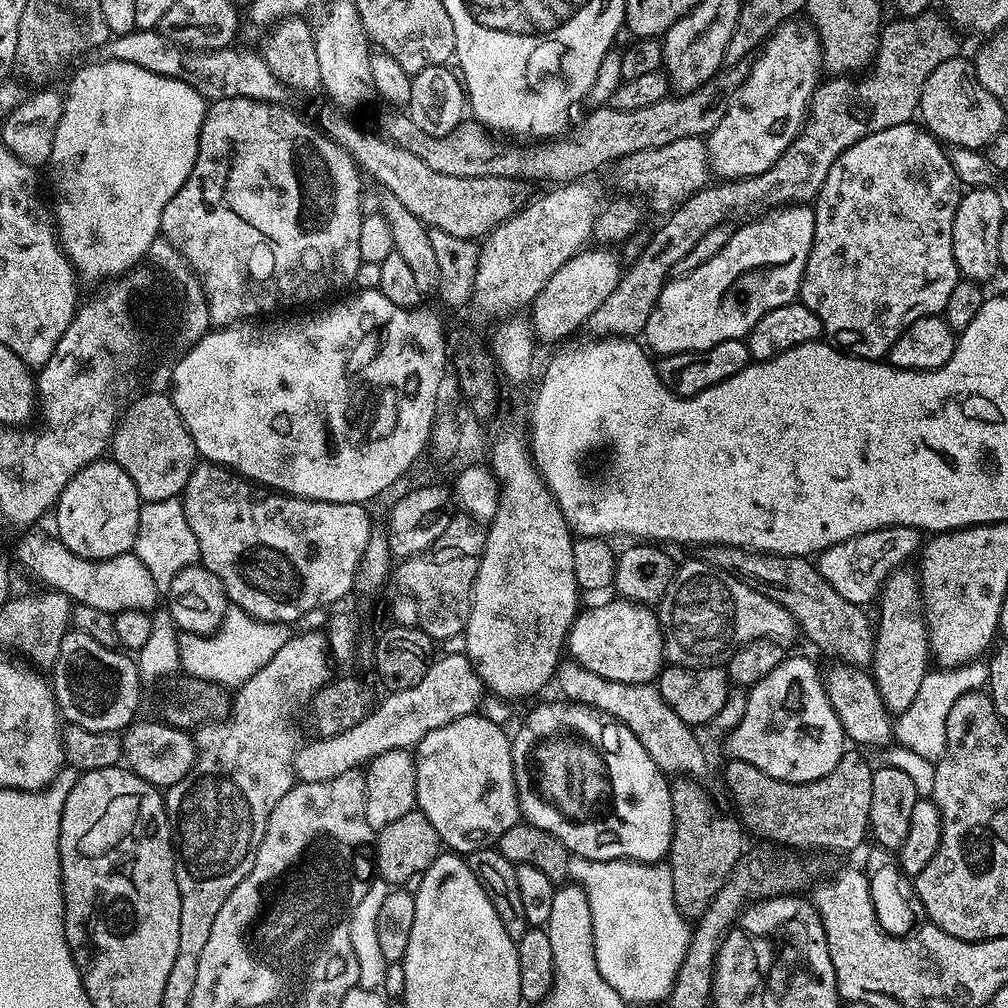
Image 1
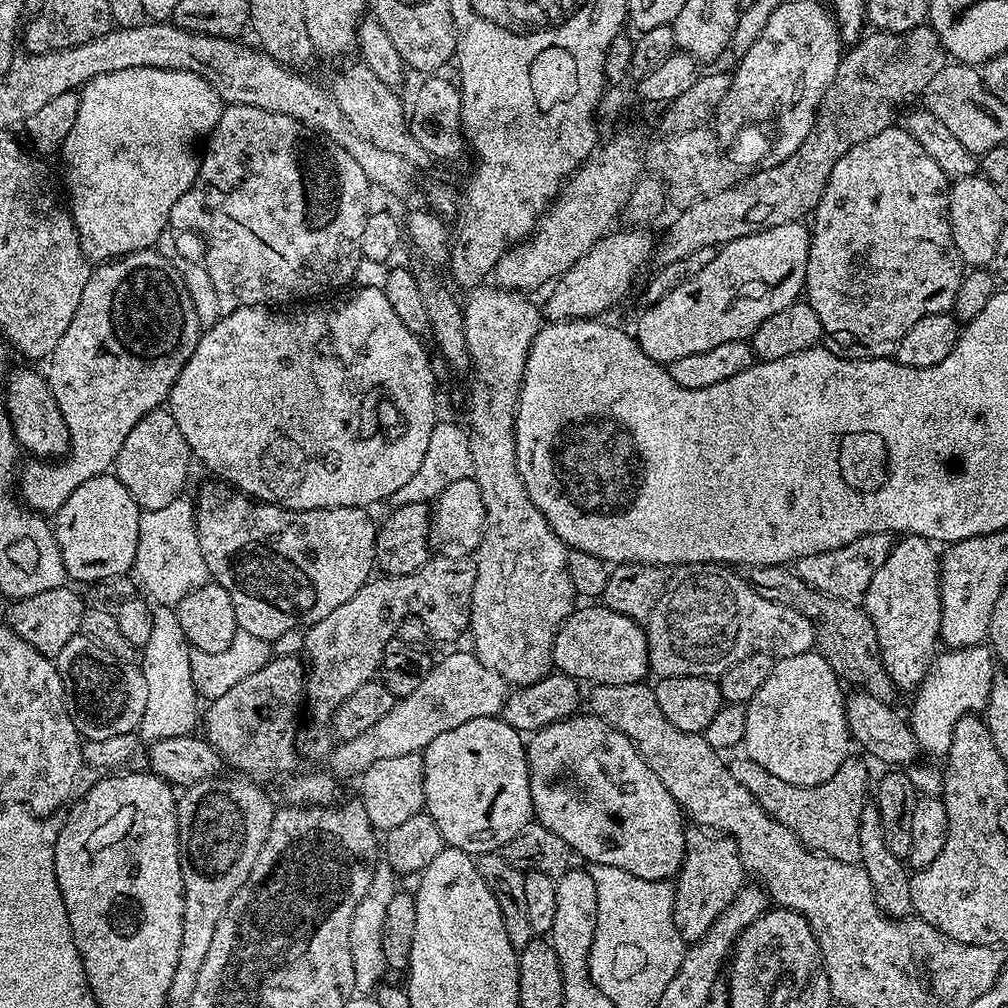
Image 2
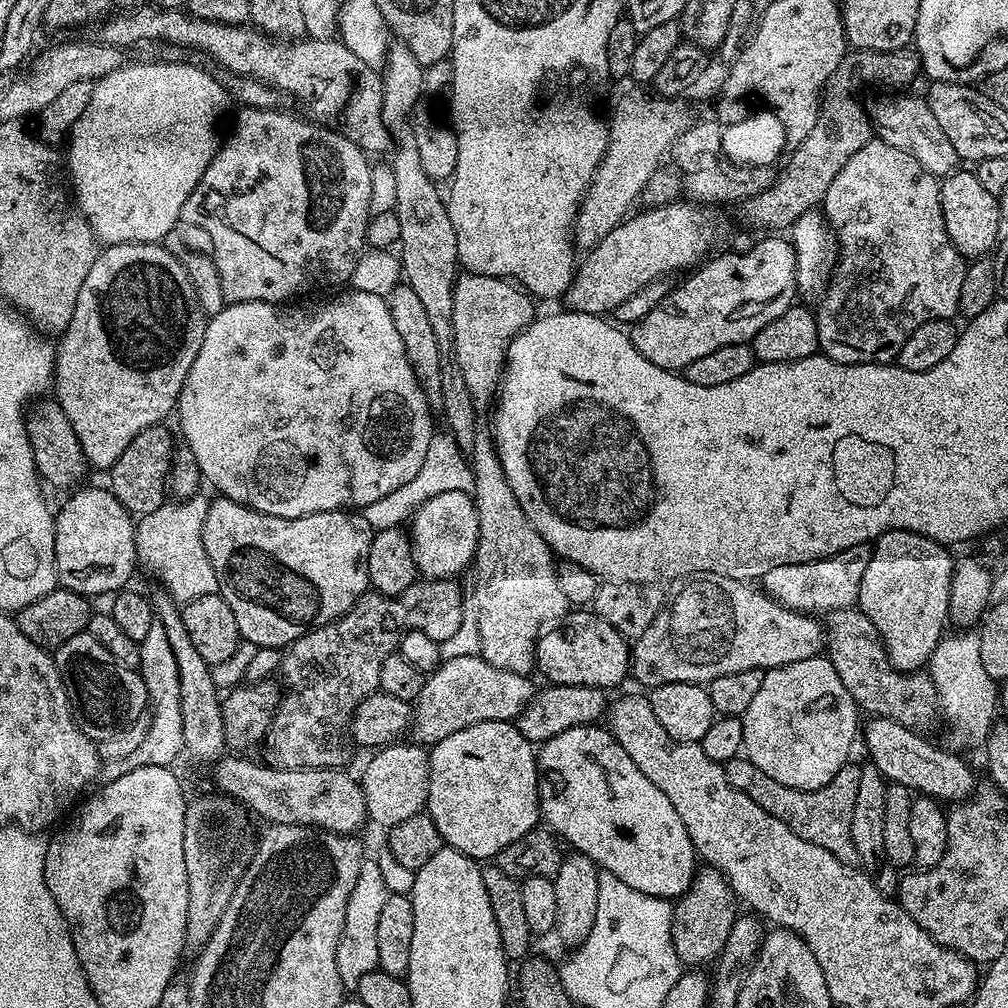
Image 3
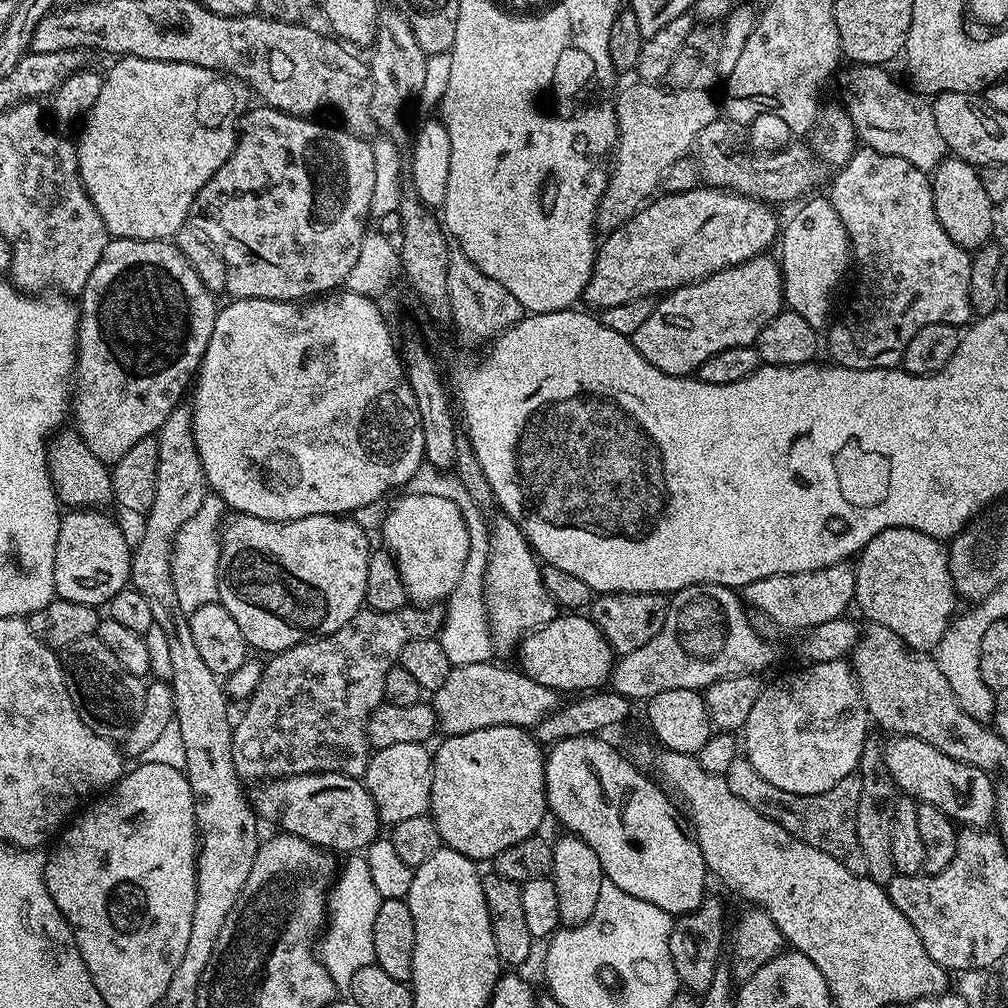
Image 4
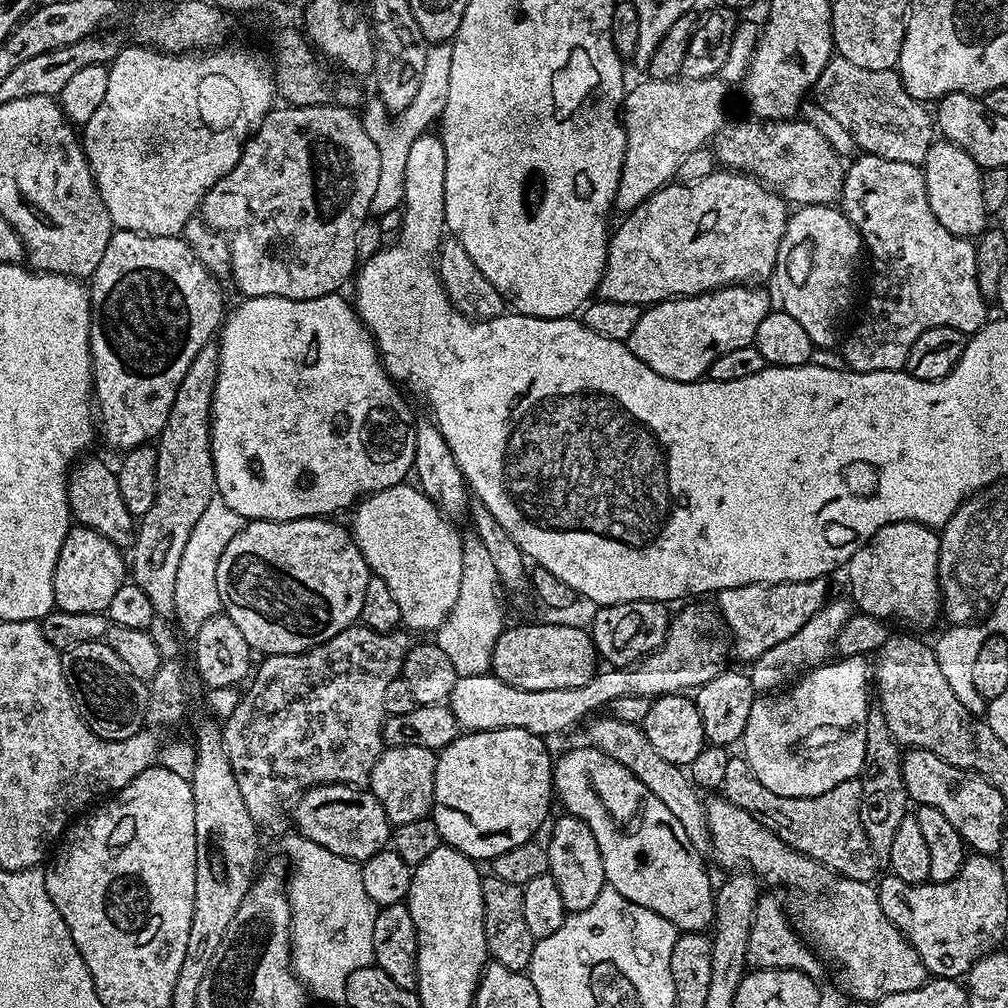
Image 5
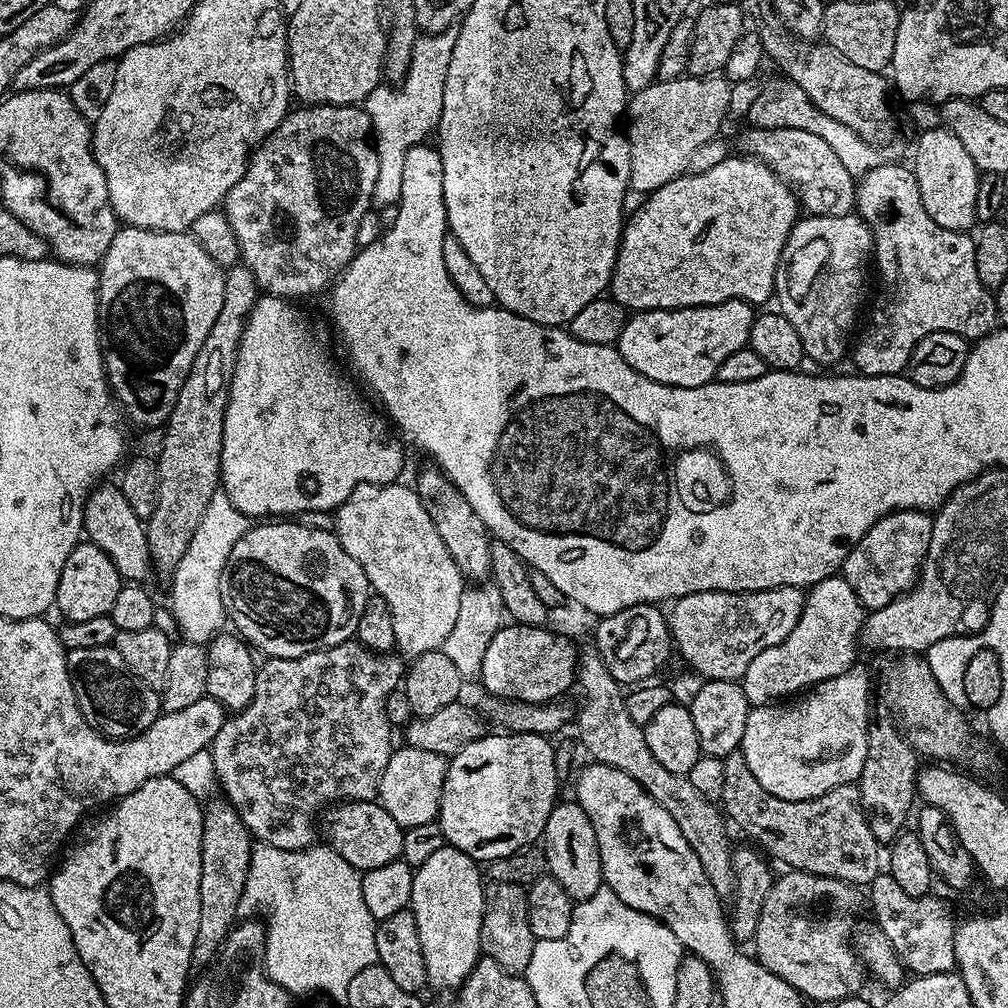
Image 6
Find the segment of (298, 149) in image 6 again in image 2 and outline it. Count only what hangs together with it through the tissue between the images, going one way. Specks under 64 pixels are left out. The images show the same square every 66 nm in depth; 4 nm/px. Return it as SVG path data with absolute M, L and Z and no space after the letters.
M229 104L225 107L224 113L218 118L218 122L213 126L211 132L206 137L208 149L203 149L202 155L198 160L198 167L196 170L196 177L190 186L190 190L186 190L186 194L182 194L182 198L178 198L178 202L174 202L174 210L170 210L169 225L173 229L185 228L188 232L200 232L200 236L204 239L204 244L208 249L202 255L202 263L206 273L206 279L214 282L214 294L218 294L218 306L221 313L227 314L238 310L239 308L254 308L257 306L288 306L291 300L300 300L296 302L304 302L307 296L316 296L312 298L320 298L323 292L328 292L331 288L340 288L343 284L352 284L356 278L356 271L358 270L358 262L361 254L359 242L361 241L362 226L366 217L366 209L364 210L364 203L368 200L368 191L370 185L366 174L362 174L362 166L358 166L358 162L354 162L354 158L350 158L350 154L346 154L346 150L342 150L342 146L338 146L333 140L329 140L327 136L321 136L320 133L314 131L312 128L306 127L302 122L298 122L294 118L290 118L286 114L274 114L270 110L258 110L258 106L242 106L241 104Z

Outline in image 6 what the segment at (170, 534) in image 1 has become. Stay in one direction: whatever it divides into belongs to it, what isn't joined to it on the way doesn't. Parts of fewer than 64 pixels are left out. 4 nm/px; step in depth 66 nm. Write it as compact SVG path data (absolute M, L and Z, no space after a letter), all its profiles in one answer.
M217 490L214 498L210 498L210 506L206 506L206 514L202 514L202 522L198 522L198 530L194 530L194 538L190 538L190 546L186 546L186 554L182 554L182 562L178 562L178 566L170 573L170 607L176 631L187 643L207 645L225 627L226 613L220 589L222 570L226 570L226 558L230 558L230 550L234 550L238 538L246 535L249 527L249 517L244 516L242 510L234 506L234 502L230 502L224 491Z

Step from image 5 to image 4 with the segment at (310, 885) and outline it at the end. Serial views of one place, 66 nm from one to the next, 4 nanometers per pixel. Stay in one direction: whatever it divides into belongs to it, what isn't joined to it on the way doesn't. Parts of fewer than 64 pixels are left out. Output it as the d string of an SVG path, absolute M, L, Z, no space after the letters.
M352 854L347 857L344 869L339 869L334 883L326 896L326 927L318 940L318 959L330 974L337 989L351 989L354 974L362 966L375 964L374 958L374 917L378 915L381 897L370 876L370 866L365 857Z

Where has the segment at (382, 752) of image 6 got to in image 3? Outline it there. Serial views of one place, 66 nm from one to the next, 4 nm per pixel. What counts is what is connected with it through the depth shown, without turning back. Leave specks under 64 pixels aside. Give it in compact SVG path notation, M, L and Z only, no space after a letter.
M456 578L413 582L401 596L381 596L379 592L369 590L345 616L340 616L321 628L314 628L305 636L299 636L295 642L287 645L280 658L278 672L279 675L284 675L284 680L288 683L288 689L281 700L280 688L272 678L257 684L245 683L243 686L233 687L223 697L225 741L231 747L232 744L236 747L233 749L244 750L240 748L248 748L251 744L258 743L272 724L272 730L268 734L266 757L271 767L343 769L344 763L352 756L352 748L354 749L350 739L352 715L366 697L379 689L382 662L386 662L386 658L399 649L400 637L405 632L421 632L441 642L453 638L466 620L464 592L460 589L459 582Z

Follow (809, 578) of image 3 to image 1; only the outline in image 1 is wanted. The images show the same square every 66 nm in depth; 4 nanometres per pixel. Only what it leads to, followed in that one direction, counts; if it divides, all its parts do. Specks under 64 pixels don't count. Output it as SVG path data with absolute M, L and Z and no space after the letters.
M901 524L890 526L882 530L858 534L846 542L838 542L830 546L825 552L819 553L818 567L822 578L826 578L826 582L834 586L834 590L838 590L838 594L842 594L846 602L868 606L871 600L873 603L877 599L884 579L908 561L906 559L910 556L915 557L921 544L922 536L917 529Z

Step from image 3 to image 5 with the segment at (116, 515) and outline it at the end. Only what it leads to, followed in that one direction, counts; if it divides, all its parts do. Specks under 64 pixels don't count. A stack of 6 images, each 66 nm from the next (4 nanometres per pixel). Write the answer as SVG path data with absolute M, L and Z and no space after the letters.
M73 526L58 554L54 570L55 607L61 612L104 612L118 586L126 583L126 556L120 547L90 528Z

